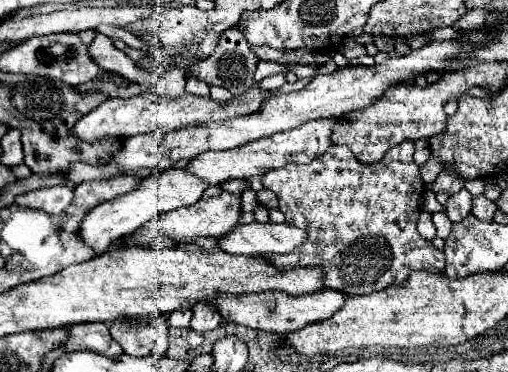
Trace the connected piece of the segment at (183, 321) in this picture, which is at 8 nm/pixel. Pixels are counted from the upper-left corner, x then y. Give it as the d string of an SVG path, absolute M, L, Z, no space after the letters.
M183 308L183 310L175 310L167 316L169 326L177 326L177 328L187 328L191 320L191 308Z

